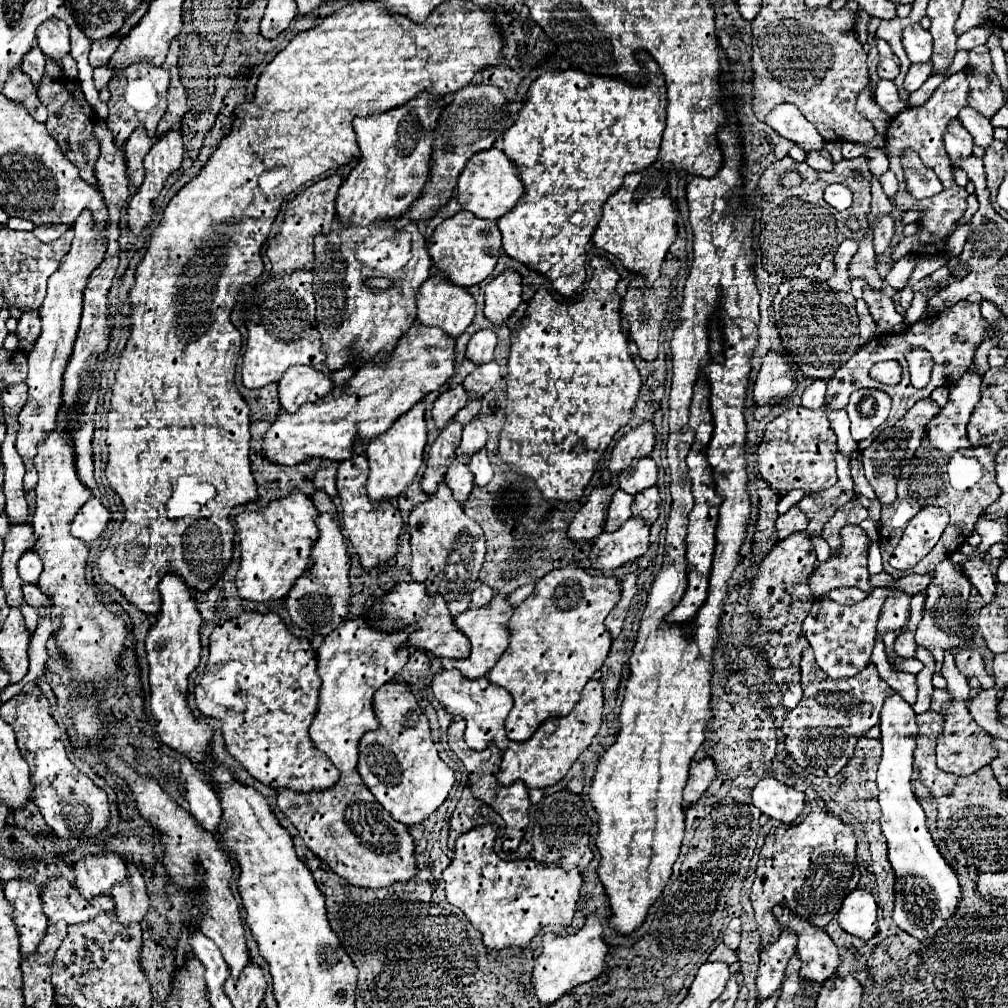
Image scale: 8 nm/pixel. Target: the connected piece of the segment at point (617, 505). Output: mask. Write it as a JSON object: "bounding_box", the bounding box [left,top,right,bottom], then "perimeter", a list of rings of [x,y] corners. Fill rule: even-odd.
{"bounding_box":[604,490,634,532],"perimeter":[[[616,490],[614,496],[612,496],[612,504],[608,508],[608,514],[606,514],[606,526],[604,526],[604,530],[612,532],[612,530],[620,528],[632,516],[632,512],[630,512],[632,502],[634,502],[632,494],[628,494],[624,490]]]}

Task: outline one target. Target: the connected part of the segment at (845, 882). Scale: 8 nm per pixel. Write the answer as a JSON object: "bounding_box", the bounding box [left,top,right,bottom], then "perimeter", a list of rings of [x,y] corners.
{"bounding_box":[750,808,860,948],"perimeter":[[[812,808],[800,824],[776,826],[768,832],[750,890],[758,932],[762,936],[762,948],[774,944],[780,936],[780,924],[772,914],[772,908],[778,904],[790,908],[796,916],[818,928],[824,928],[836,916],[844,896],[856,888],[860,878],[854,852],[856,838],[852,828],[840,822],[838,816],[820,808]]]}

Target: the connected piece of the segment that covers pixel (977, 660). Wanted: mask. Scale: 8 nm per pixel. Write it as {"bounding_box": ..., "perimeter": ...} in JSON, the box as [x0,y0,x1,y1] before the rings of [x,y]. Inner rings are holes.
{"bounding_box":[956,650,994,688],"perimeter":[[[960,650],[956,654],[956,668],[966,678],[976,676],[980,680],[982,688],[992,688],[994,686],[994,678],[984,670],[984,660],[982,660],[978,650]]]}

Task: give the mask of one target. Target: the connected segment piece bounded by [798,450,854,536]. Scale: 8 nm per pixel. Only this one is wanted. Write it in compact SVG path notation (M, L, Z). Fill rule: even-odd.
M834 452L838 460L838 482L832 488L820 492L808 492L798 504L808 516L808 536L822 532L822 526L832 518L832 514L844 506L854 496L852 476L850 476L850 456L844 452Z

